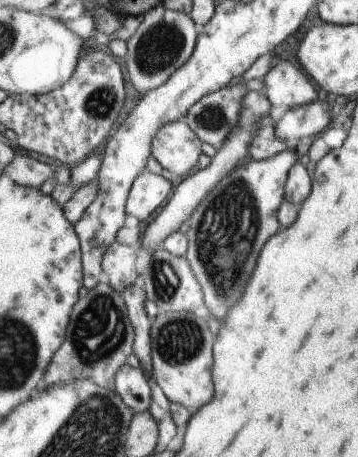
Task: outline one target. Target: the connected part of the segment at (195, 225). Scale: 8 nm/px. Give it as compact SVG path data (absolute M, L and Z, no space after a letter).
M294 147L269 157L262 161L246 159L240 165L226 174L216 185L198 202L187 221L188 231L185 233L186 248L182 252L188 262L190 271L199 283L204 295L204 307L210 311L210 315L220 323L234 305L240 295L244 285L248 283L248 277L254 269L256 257L260 249L272 234L275 234L280 227L277 220L277 211L283 199L283 187L290 166L296 161L294 157Z

